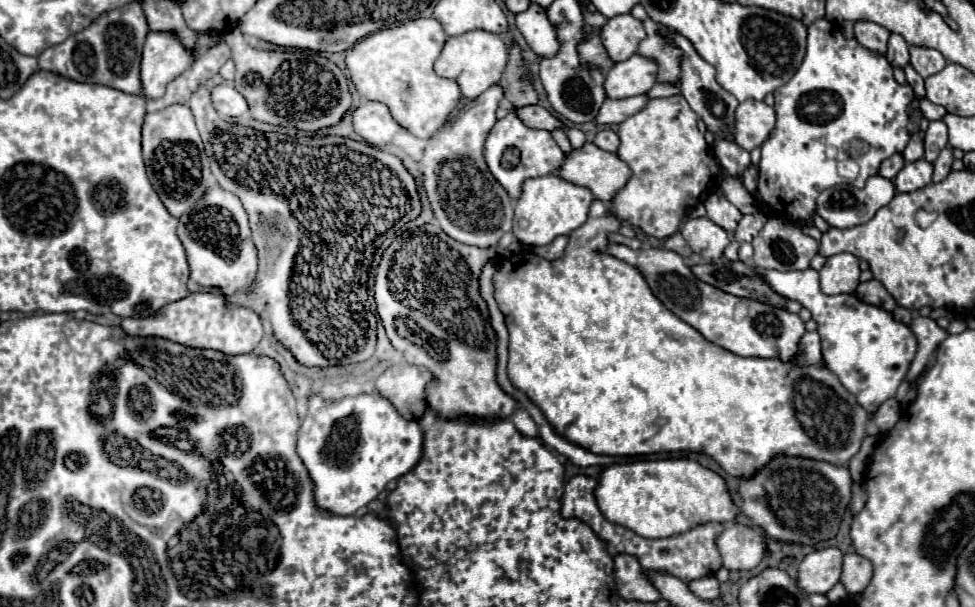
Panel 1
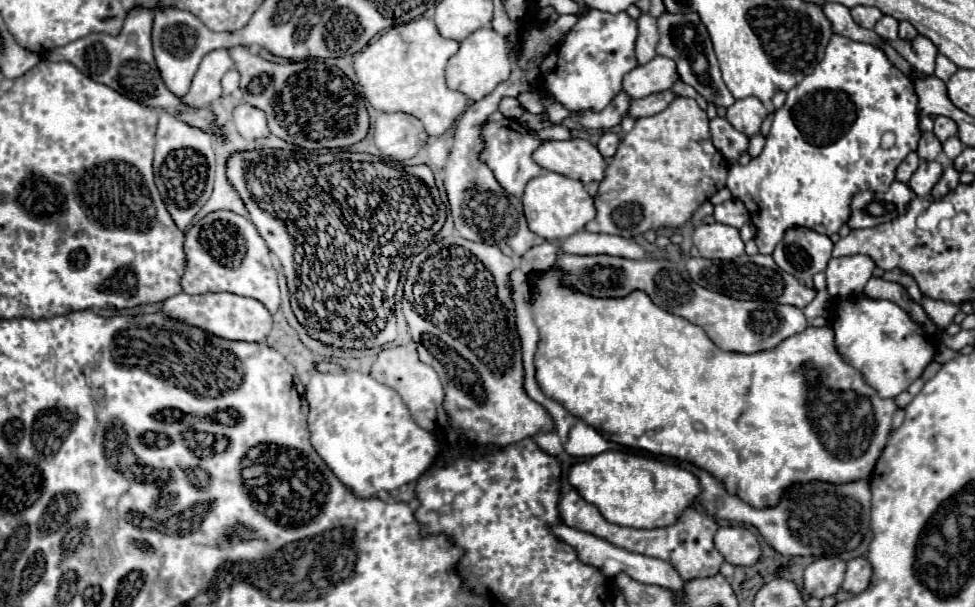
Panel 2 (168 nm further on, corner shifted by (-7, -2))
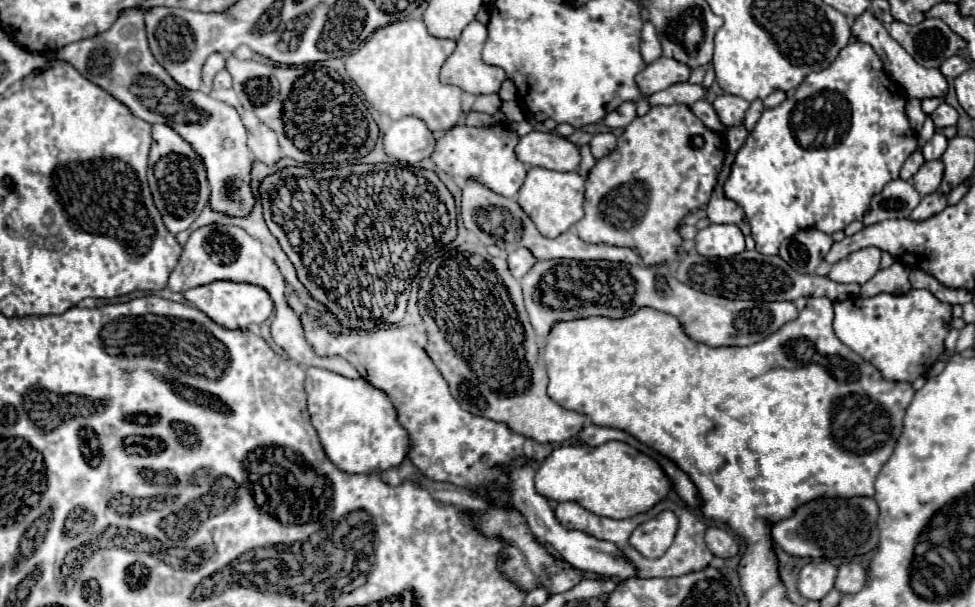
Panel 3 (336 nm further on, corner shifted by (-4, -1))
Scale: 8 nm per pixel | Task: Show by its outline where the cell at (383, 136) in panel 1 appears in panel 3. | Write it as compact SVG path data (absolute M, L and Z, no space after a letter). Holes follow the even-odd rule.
M406 116L392 122L384 134L384 150L388 156L396 158L402 164L416 166L420 160L430 158L436 140L428 126L416 116Z

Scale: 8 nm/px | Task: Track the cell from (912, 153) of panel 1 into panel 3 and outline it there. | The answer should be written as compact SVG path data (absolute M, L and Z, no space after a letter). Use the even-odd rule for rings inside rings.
M936 132L936 134L932 136L932 140L928 140L926 146L922 148L922 154L924 154L926 160L940 160L942 154L944 154L944 150L946 150L946 146L948 146L946 136L942 136L942 134Z

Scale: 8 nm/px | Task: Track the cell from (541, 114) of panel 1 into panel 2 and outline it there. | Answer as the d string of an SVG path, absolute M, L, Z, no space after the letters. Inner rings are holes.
M505 97L505 99L501 99L499 111L501 111L505 117L509 117L509 119L519 119L519 117L525 113L523 105L521 105L515 97Z

